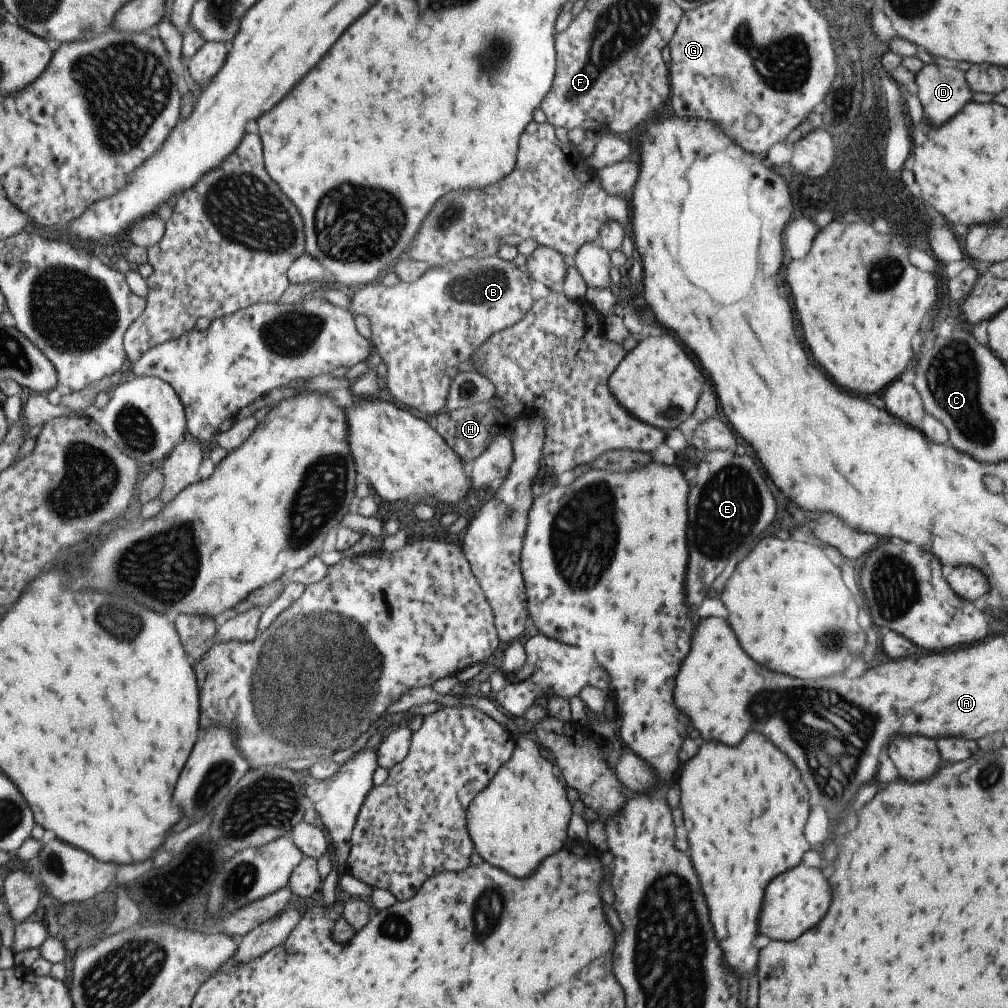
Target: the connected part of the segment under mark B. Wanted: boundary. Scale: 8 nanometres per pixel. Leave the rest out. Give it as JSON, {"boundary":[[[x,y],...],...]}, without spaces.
{"boundary":[[[499,256],[487,258],[463,258],[457,262],[429,267],[413,283],[383,286],[375,281],[367,286],[350,290],[348,312],[364,316],[371,325],[372,352],[379,355],[386,372],[382,376],[385,387],[403,406],[415,408],[420,414],[436,414],[446,406],[449,382],[459,372],[458,366],[493,334],[519,322],[532,308],[532,282],[517,268],[515,262],[501,260]]]}

